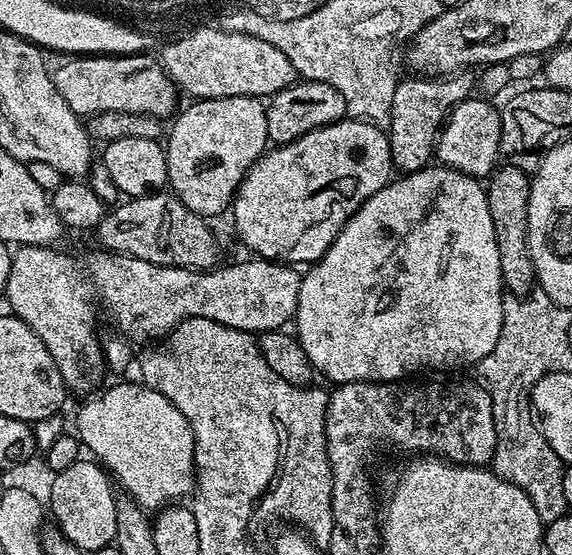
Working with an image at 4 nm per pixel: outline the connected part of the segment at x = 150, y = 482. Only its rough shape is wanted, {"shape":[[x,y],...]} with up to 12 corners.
{"shape":[[143,383],[77,411],[75,436],[145,511],[191,498],[194,431]]}

